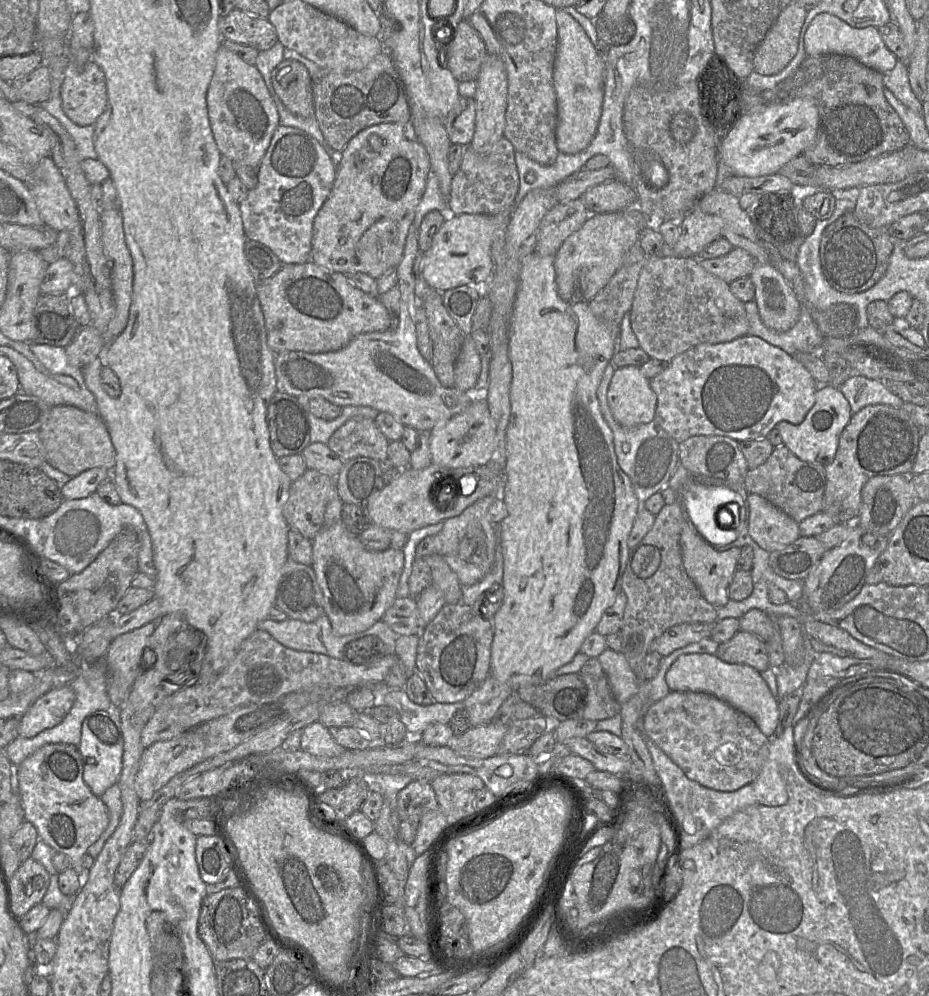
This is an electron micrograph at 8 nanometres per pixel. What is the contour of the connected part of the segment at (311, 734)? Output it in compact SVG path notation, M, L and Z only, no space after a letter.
M320 721L303 728L300 750L323 757L336 757L347 751L333 739L328 727Z

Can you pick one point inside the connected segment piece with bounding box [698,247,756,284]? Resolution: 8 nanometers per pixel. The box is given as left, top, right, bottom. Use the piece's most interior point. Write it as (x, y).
(737, 263)

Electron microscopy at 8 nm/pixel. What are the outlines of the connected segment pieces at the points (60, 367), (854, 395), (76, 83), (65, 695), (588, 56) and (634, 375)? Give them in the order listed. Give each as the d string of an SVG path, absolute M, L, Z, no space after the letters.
M29 343L29 345L32 352L49 372L71 376L81 388L84 398L87 401L95 401L95 397L86 387L82 369L69 363L65 347L39 343Z
M852 375L837 388L848 400L852 415L869 405L886 404L901 408L904 404L883 382L862 375Z
M92 60L85 64L76 64L74 61L68 63L63 73L60 93L64 113L79 126L94 125L107 106L105 75Z
M70 686L54 688L41 696L23 716L18 737L32 738L46 729L60 724L75 701L75 692Z
M562 9L556 11L556 24L558 43L552 77L557 101L556 146L561 153L576 154L590 144L599 124L604 96L604 54Z
M637 366L615 367L607 401L613 417L624 427L646 424L655 417L657 396Z

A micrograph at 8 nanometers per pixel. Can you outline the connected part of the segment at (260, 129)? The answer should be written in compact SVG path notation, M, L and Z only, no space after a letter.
M220 45L215 56L215 68L207 89L207 110L213 137L221 155L233 162L243 162L254 168L260 165L279 124L279 114L265 81L255 65L247 64L238 55Z

